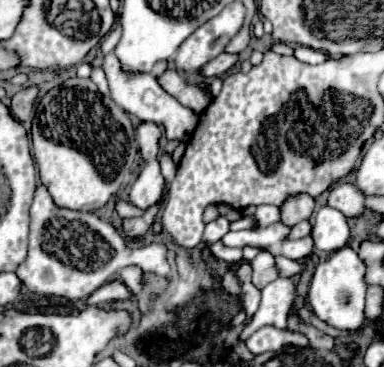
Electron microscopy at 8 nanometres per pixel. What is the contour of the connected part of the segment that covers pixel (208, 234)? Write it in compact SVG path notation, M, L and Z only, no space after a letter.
M217 216L215 220L211 220L211 222L205 226L203 242L215 242L215 240L221 240L227 232L229 232L229 220L227 220L225 216Z

